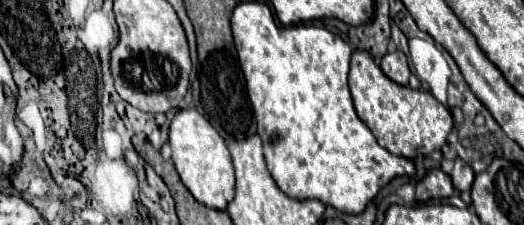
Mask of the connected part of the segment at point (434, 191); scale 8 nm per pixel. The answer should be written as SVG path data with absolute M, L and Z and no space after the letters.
M440 168L430 170L418 184L416 184L416 200L428 202L438 198L450 198L454 194L454 186L448 174L444 174Z

